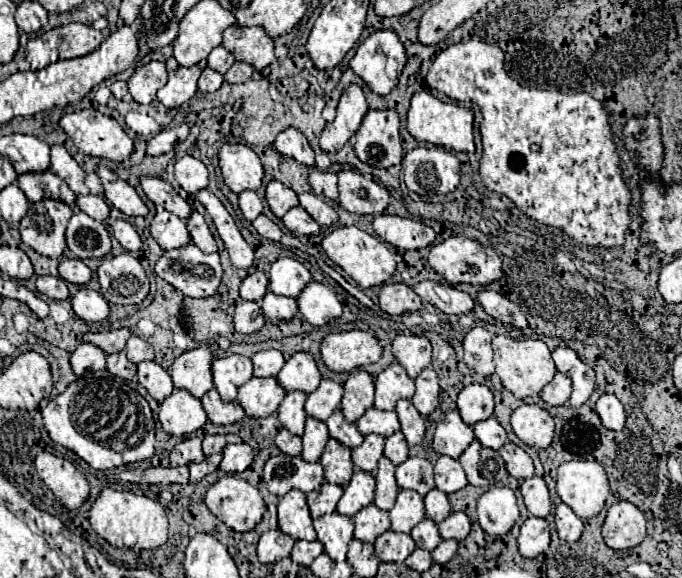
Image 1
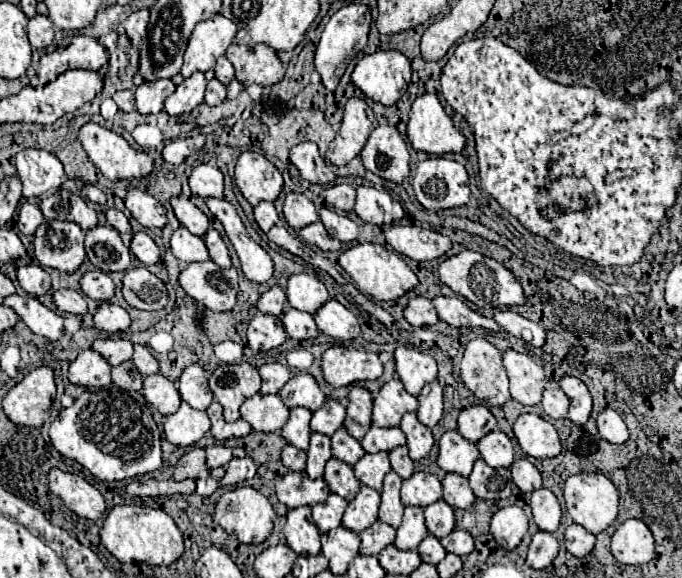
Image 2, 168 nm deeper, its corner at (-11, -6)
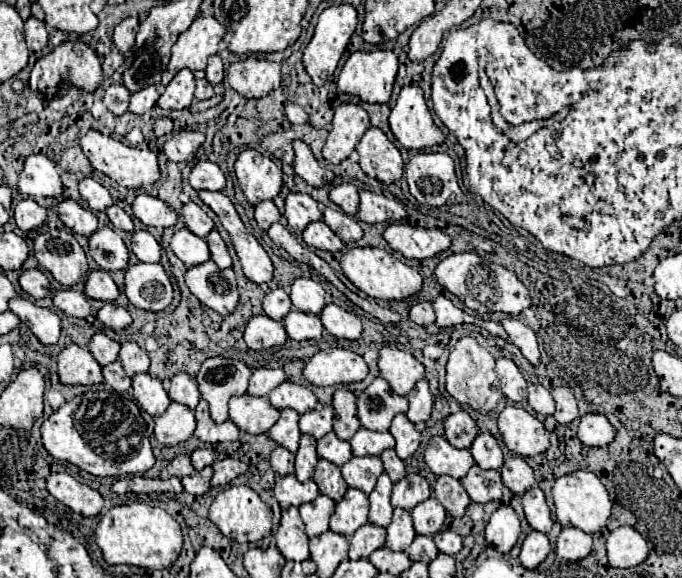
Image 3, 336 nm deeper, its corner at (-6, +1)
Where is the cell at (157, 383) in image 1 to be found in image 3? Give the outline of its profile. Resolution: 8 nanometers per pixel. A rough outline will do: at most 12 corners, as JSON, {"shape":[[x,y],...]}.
{"shape":[[134,375],[136,403],[152,417],[170,405],[162,381]]}

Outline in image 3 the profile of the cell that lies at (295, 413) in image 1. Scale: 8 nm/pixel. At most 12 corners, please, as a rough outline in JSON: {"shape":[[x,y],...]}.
{"shape":[[282,409],[270,437],[290,449],[298,449],[300,415]]}

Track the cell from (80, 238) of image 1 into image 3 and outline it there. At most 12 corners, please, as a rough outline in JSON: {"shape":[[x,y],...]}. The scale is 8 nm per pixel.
{"shape":[[112,227],[88,237],[90,255],[104,271],[126,269],[128,249]]}

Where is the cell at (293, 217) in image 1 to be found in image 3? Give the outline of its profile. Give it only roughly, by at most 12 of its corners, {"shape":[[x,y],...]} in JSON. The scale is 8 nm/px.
{"shape":[[312,221],[302,239],[308,247],[340,251],[344,243],[324,221]]}

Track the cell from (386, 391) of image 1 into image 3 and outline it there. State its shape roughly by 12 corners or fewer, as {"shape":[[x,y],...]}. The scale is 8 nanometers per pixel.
{"shape":[[384,377],[358,397],[358,419],[372,431],[388,431],[406,397]]}

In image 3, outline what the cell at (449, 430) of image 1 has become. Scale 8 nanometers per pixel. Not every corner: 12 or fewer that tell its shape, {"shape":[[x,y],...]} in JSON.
{"shape":[[446,437],[428,441],[424,461],[434,475],[462,479],[474,465],[468,449]]}

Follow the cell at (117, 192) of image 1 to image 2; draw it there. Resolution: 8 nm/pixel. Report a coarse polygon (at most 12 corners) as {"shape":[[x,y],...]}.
{"shape":[[141,188],[129,190],[125,206],[145,228],[165,228],[163,204]]}

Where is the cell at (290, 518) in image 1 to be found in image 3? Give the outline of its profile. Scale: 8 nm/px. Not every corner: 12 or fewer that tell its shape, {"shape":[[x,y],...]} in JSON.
{"shape":[[298,507],[282,511],[276,533],[280,553],[290,561],[310,557]]}

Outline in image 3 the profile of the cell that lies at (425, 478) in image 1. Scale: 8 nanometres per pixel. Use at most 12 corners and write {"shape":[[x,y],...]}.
{"shape":[[422,475],[394,483],[392,505],[412,509],[430,497]]}

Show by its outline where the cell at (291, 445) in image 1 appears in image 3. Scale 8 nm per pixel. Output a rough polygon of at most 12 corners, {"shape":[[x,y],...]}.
{"shape":[[278,445],[270,465],[280,475],[294,473],[294,453]]}

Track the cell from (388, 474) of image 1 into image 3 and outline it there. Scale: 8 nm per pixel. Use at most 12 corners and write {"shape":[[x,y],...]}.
{"shape":[[382,473],[370,493],[370,523],[392,521],[392,479]]}

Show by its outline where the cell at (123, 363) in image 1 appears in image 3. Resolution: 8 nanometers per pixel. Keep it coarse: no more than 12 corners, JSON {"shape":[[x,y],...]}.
{"shape":[[120,361],[102,367],[104,381],[114,391],[128,391],[132,379]]}

